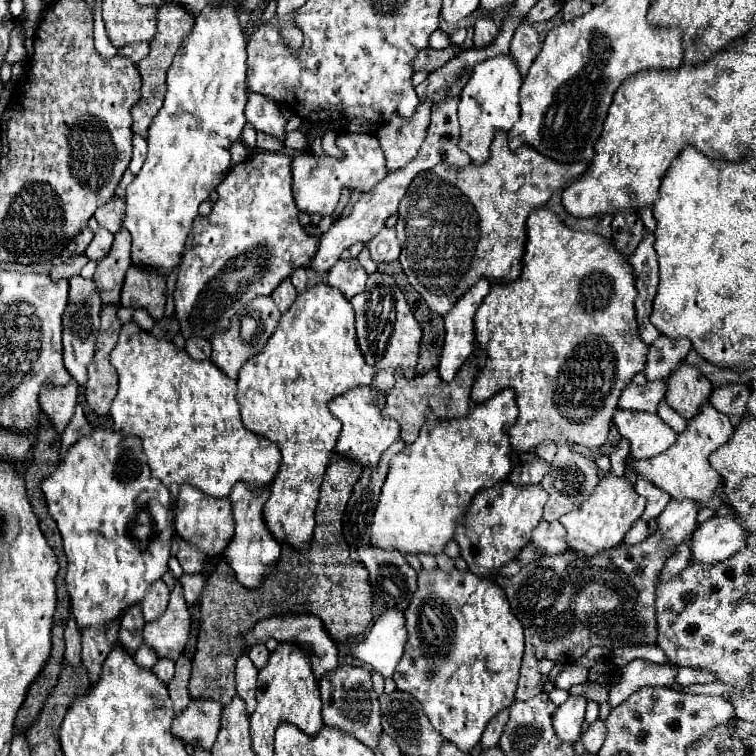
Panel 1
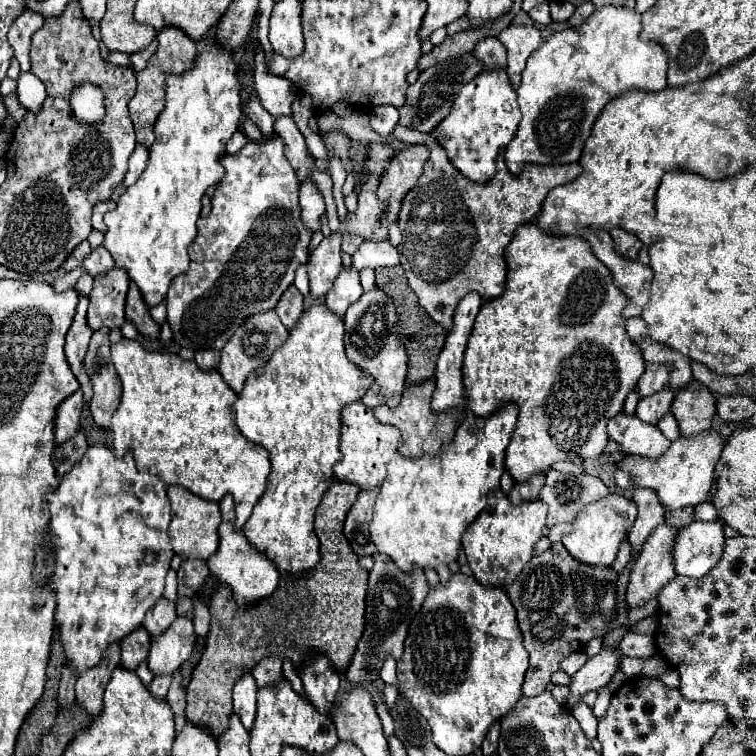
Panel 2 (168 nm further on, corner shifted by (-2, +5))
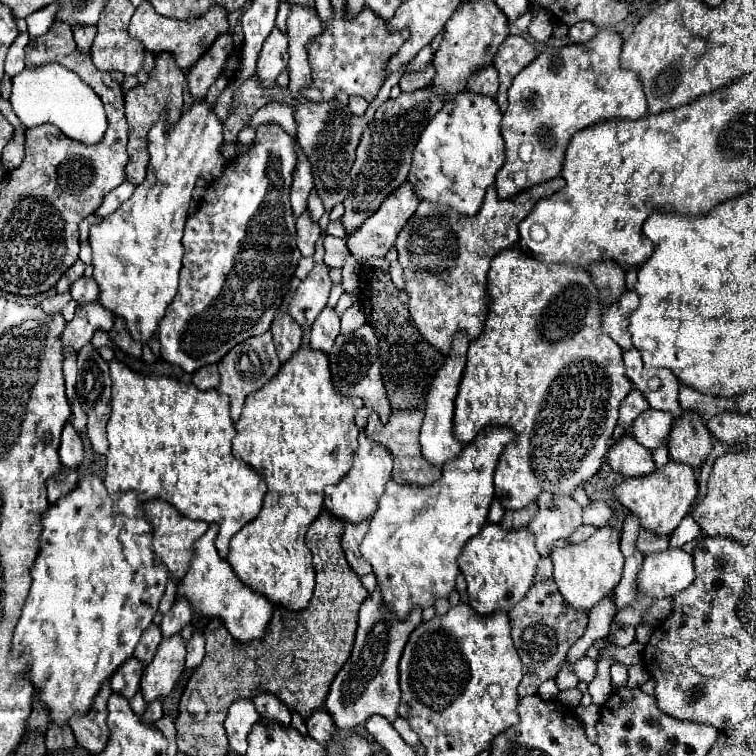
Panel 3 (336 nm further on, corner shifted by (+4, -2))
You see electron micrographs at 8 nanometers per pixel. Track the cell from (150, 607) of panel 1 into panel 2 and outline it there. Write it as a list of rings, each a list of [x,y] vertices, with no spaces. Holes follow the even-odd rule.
[[[162,598],[154,608],[150,608],[146,612],[144,628],[148,630],[150,638],[154,640],[156,636],[160,636],[162,632],[168,630],[168,626],[174,622],[174,618],[176,618],[176,604],[168,602],[166,598]]]

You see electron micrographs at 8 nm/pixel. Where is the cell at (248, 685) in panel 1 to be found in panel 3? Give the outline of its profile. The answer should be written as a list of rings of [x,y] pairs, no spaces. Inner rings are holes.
[[[236,699],[234,705],[228,709],[228,717],[224,721],[226,735],[230,741],[230,751],[244,755],[246,753],[246,737],[252,729],[252,725],[260,719],[252,699]]]

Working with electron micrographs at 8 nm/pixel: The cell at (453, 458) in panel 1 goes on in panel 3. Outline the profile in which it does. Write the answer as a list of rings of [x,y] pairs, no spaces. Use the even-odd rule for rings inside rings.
[[[484,427],[474,441],[464,445],[462,453],[456,459],[444,463],[442,477],[436,483],[428,487],[396,483],[394,479],[386,483],[384,493],[378,501],[378,509],[370,519],[370,529],[360,543],[360,553],[366,561],[370,561],[374,575],[378,577],[378,583],[382,587],[382,597],[394,609],[394,613],[398,613],[398,617],[404,619],[416,605],[422,609],[434,605],[438,597],[448,597],[454,589],[458,575],[456,557],[460,555],[464,543],[474,537],[476,531],[480,531],[486,523],[488,507],[494,499],[494,469],[502,449],[506,447],[506,443],[510,443],[510,439],[510,427]]]

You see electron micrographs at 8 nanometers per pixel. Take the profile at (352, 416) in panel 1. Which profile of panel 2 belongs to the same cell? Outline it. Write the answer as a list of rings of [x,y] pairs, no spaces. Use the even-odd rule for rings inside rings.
[[[352,402],[342,412],[342,436],[340,436],[340,452],[342,460],[334,466],[334,478],[338,482],[356,484],[360,490],[378,488],[384,482],[386,466],[392,456],[398,452],[400,430],[388,424],[382,424],[374,418],[372,410],[362,402]]]

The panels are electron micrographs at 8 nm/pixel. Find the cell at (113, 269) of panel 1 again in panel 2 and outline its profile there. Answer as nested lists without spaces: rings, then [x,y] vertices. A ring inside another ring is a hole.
[[[112,268],[104,276],[94,278],[94,288],[88,296],[90,306],[86,312],[86,320],[92,330],[114,330],[126,322],[124,300],[128,284],[128,274],[122,268]]]

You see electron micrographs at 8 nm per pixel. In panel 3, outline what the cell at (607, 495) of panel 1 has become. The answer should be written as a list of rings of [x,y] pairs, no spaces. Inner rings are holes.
[[[608,525],[606,529],[598,529],[590,539],[582,543],[570,543],[564,545],[562,549],[552,551],[550,557],[554,563],[554,581],[568,605],[582,611],[590,611],[602,597],[614,591],[614,587],[620,581],[624,565],[624,557],[618,549],[620,537],[622,537],[620,531]]]

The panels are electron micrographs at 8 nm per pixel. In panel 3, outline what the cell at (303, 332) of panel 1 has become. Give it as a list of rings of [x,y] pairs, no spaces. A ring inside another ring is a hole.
[[[300,347],[286,363],[282,363],[280,371],[264,387],[246,397],[242,415],[236,421],[232,453],[264,473],[268,491],[258,517],[232,537],[228,563],[246,585],[266,595],[272,603],[284,605],[292,611],[304,609],[314,591],[312,553],[304,543],[304,535],[308,525],[324,509],[324,487],[338,483],[342,475],[350,471],[350,459],[358,447],[358,427],[354,423],[358,407],[362,407],[362,399],[344,397],[334,387],[328,355],[324,351]]]

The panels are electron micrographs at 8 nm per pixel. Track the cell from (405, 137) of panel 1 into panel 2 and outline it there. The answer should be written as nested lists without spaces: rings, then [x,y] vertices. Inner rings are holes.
[[[426,144],[410,146],[406,150],[400,150],[392,160],[390,168],[382,176],[380,188],[378,188],[378,200],[384,200],[388,204],[388,214],[384,214],[384,220],[380,220],[380,228],[372,232],[372,242],[388,240],[388,226],[398,220],[398,212],[402,208],[404,196],[416,186],[416,180],[424,172],[424,162],[430,158],[430,150]]]

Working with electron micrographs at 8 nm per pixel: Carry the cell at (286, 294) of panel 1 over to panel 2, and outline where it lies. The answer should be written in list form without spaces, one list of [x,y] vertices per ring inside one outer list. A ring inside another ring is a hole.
[[[290,286],[276,304],[276,314],[280,322],[286,326],[286,330],[292,330],[298,324],[302,312],[304,312],[304,298],[296,286]]]

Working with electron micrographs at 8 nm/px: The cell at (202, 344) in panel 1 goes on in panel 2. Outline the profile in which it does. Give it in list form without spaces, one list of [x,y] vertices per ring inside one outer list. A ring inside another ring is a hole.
[[[200,350],[194,356],[200,370],[216,370],[220,364],[220,352],[218,350]]]

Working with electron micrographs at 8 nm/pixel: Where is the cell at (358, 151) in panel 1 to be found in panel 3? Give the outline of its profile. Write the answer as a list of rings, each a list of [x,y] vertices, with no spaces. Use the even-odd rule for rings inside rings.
[[[308,209],[296,221],[296,235],[298,235],[300,253],[302,255],[312,255],[314,253],[314,243],[320,235],[320,225],[310,217]]]

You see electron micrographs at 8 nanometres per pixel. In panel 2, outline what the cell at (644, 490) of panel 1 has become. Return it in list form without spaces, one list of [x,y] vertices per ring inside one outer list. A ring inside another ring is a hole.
[[[648,488],[634,490],[632,502],[638,508],[638,518],[628,534],[628,544],[632,548],[632,558],[636,558],[640,554],[644,540],[654,532],[656,526],[664,522],[664,508],[658,502],[658,496]]]

